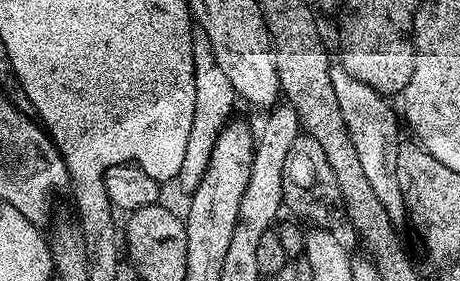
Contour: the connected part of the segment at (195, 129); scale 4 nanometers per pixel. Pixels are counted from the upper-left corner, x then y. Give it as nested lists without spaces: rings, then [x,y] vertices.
[[[197,28],[193,31],[193,59],[195,60],[195,120],[191,120],[191,136],[187,139],[187,152],[183,156],[183,168],[177,173],[176,181],[181,182],[185,192],[192,192],[203,180],[203,172],[207,172],[207,164],[211,160],[211,148],[215,148],[215,140],[219,132],[234,117],[233,105],[238,105],[237,93],[231,88],[231,80],[223,68],[215,60],[215,52],[211,52],[211,40],[207,40],[207,32]]]

